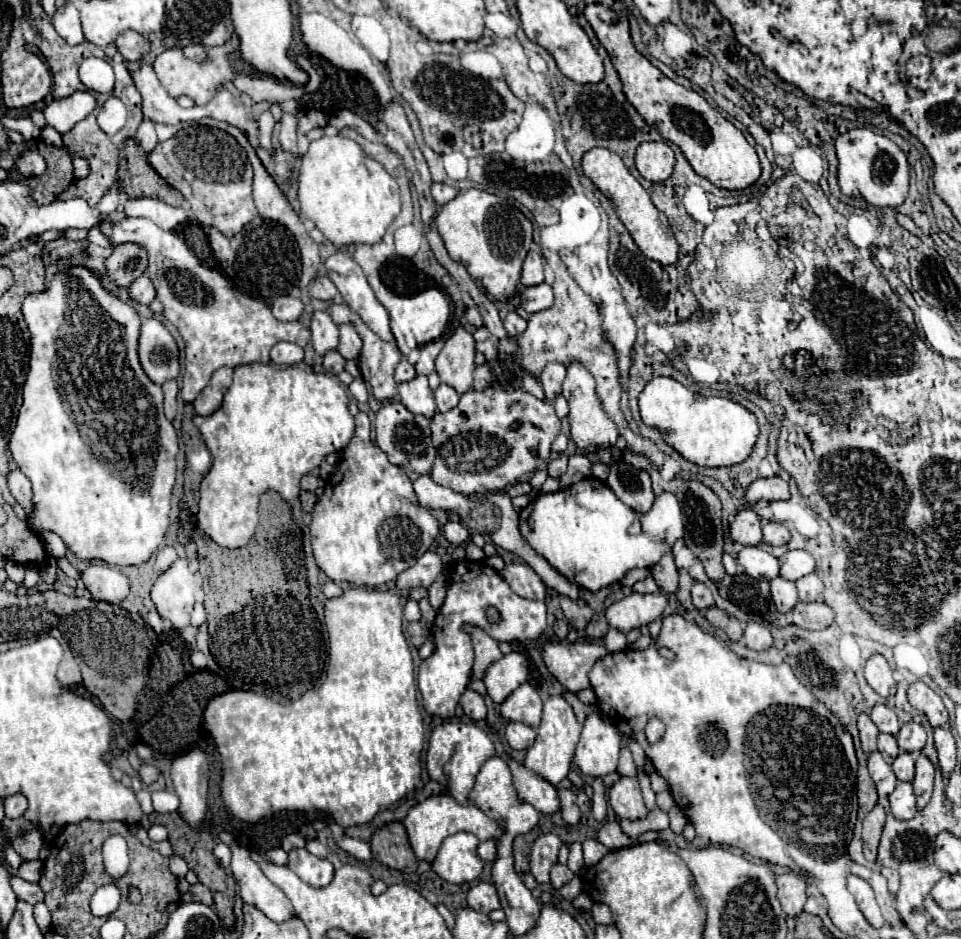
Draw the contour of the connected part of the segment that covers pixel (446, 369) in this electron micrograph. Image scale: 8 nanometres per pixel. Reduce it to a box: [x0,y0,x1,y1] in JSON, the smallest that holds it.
[435,327,475,395]

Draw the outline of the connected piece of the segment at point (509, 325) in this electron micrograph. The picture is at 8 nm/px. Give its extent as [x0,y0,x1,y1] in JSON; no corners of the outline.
[503,311,527,337]

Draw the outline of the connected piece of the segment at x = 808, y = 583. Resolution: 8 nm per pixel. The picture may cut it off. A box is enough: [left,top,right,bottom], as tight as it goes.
[795,573,823,601]

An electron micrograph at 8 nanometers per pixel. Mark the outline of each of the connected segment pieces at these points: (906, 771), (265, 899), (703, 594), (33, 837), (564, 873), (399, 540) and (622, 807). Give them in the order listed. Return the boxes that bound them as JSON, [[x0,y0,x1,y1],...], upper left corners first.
[[891,751,915,781],[231,843,295,923],[691,581,715,611],[11,831,43,861],[551,863,573,889],[309,413,441,587],[607,777,647,819]]

